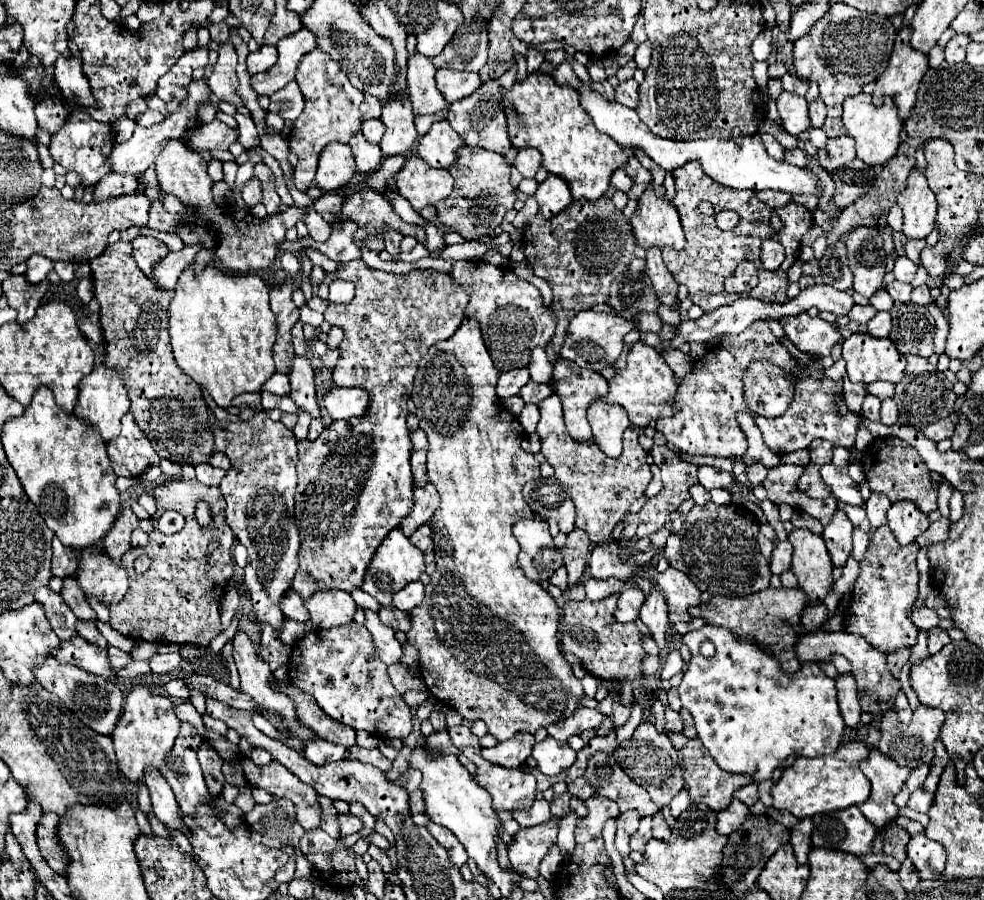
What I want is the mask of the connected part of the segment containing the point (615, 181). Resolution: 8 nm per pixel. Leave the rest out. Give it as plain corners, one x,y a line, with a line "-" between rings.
618,169
618,171
614,171
614,173
612,173
610,183
612,183
616,189
624,191
624,193
628,193
628,191
630,191
630,187
632,187
632,179
630,179
622,169

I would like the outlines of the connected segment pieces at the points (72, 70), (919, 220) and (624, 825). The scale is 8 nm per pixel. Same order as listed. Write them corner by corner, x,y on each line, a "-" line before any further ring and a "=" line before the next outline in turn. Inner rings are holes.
76,53
56,59
54,77
66,95
76,95
82,103
92,103
92,95
88,95
88,81
84,81
82,75
82,59
=
914,167
908,177
908,187
898,195
898,205
904,213
902,233
912,239
924,239
934,229
936,197
928,187
926,175
=
626,811
618,817
618,829
616,829
614,845
622,857
628,857
632,851
628,843
630,843
630,837
636,833
638,823
640,823
640,815
636,815
636,811

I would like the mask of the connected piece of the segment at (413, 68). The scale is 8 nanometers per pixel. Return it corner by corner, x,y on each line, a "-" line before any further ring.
420,53
410,55
408,59
408,89
414,113
422,115
440,115
446,109
446,99
436,87
434,81
436,67
432,61

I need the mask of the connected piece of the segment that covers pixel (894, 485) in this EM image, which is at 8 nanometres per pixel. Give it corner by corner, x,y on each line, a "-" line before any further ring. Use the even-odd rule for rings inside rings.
884,437
874,439
874,443
864,449
862,467
864,467
866,479
870,481
870,489
876,493
884,493
886,497
890,497
892,503
908,499
908,501
914,501
924,513
938,509
938,503
936,503
938,491
932,485
932,479
928,479
930,471
926,469
926,465
917,451
908,447
902,439
898,439
898,437
890,437
886,441
884,441

